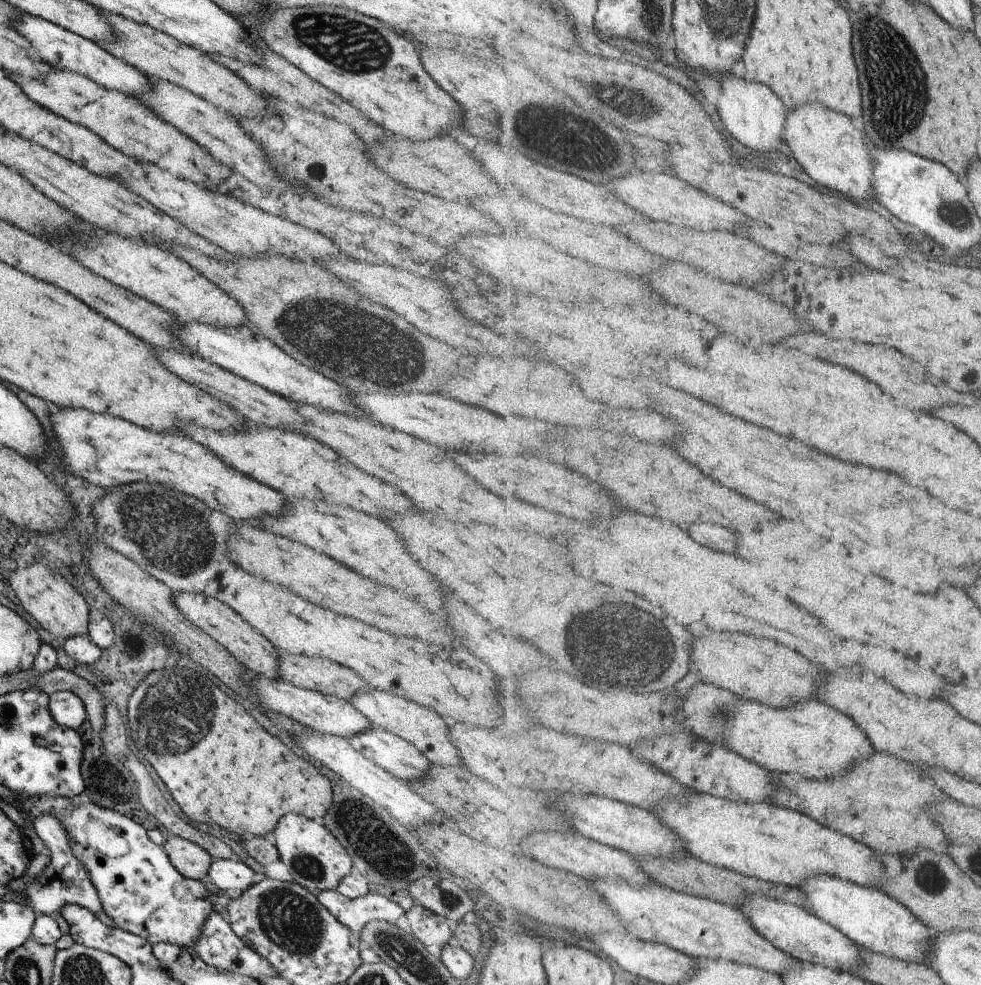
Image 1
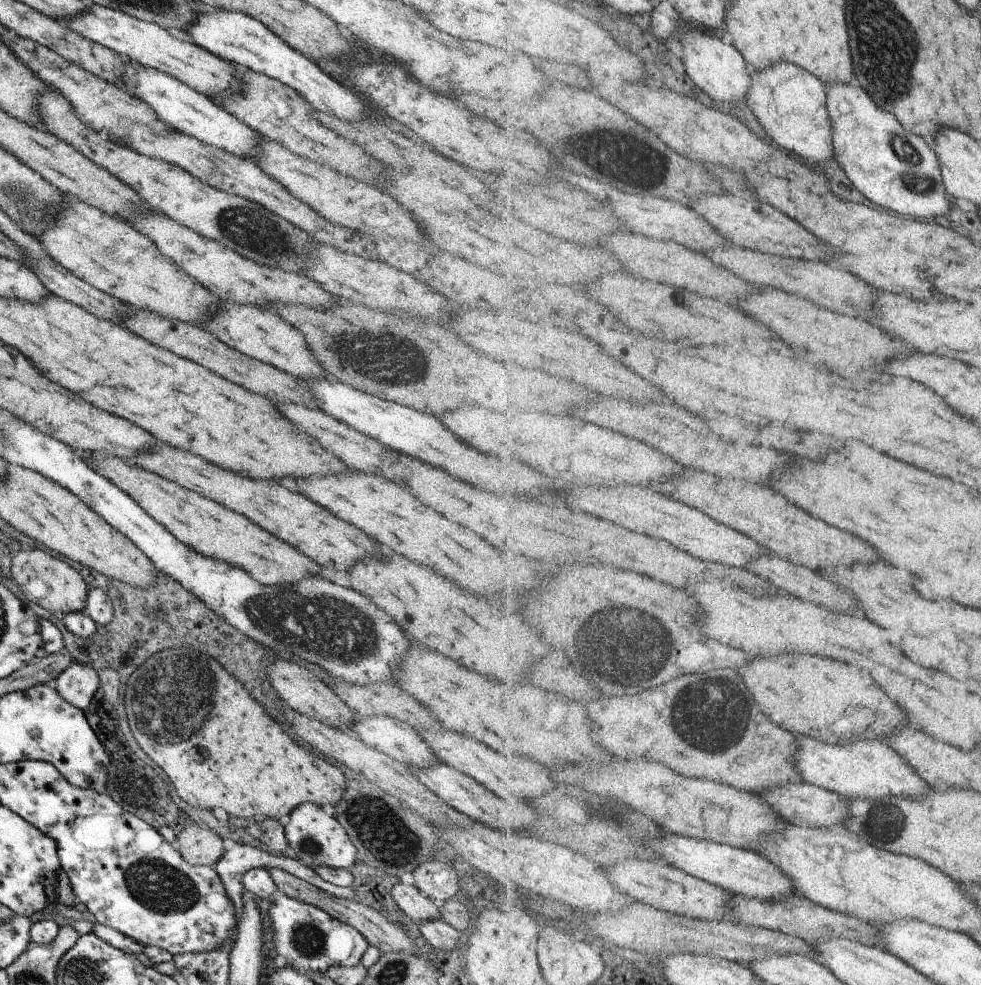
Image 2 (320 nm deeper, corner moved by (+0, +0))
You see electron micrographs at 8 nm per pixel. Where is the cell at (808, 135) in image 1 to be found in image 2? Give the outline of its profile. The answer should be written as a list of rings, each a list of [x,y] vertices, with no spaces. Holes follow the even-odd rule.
[[[777,62],[767,70],[753,70],[746,104],[755,112],[769,138],[786,152],[799,154],[811,162],[833,158],[833,125],[827,106],[825,84],[793,62]]]

